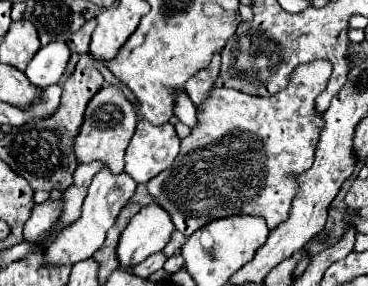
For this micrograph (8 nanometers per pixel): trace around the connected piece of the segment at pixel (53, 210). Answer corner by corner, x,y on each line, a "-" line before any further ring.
47,200
43,204
37,204
33,208
33,214
31,218
25,222
25,228
23,228
23,238
25,242
33,242
37,240
39,234
43,234
45,230
49,230
55,220
59,218
59,210
61,210
61,202
53,202
53,200

